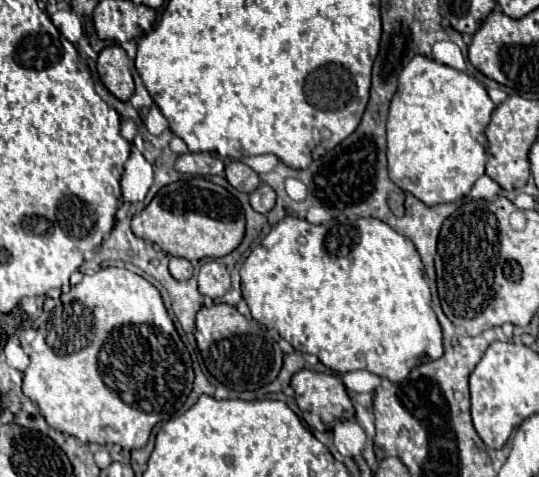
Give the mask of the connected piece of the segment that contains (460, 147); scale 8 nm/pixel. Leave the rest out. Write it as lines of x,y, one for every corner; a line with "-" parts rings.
416,55
398,77
398,91
388,111
390,179
426,205
452,203
484,175
488,139
484,135
494,103
486,89
464,71

